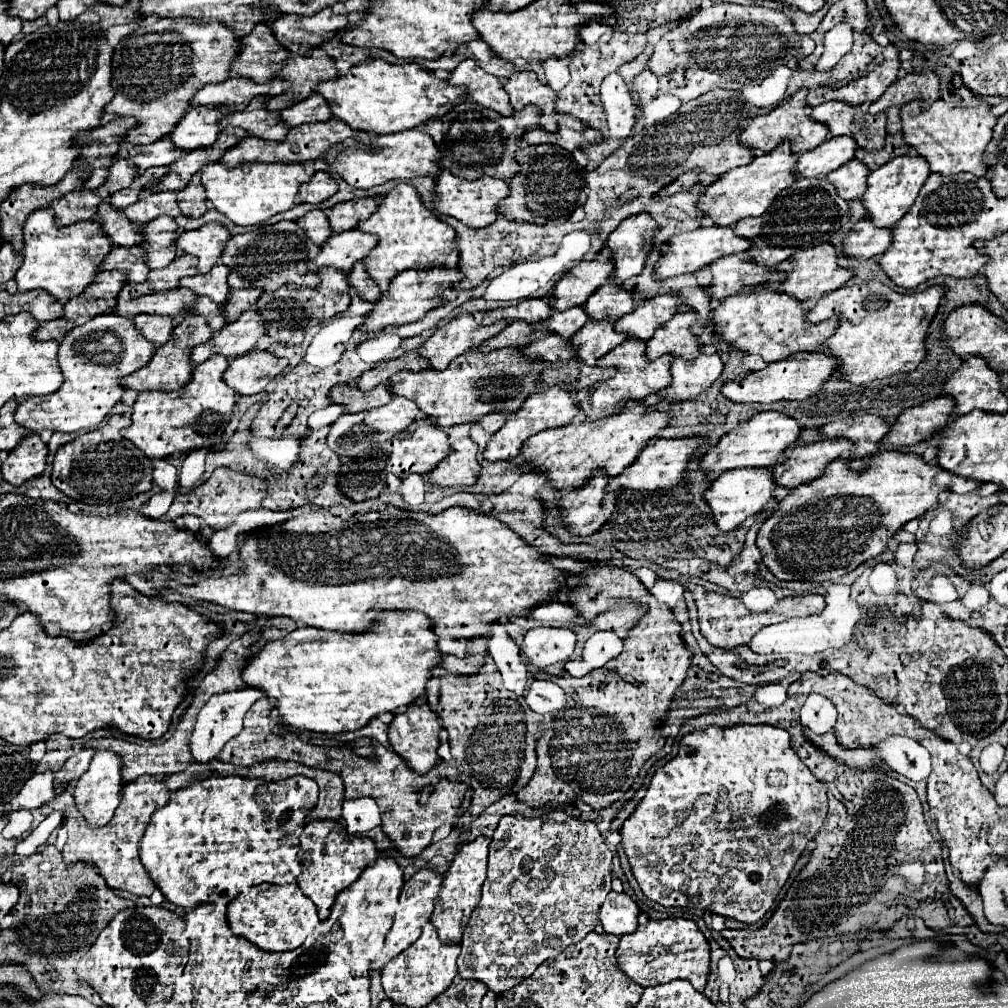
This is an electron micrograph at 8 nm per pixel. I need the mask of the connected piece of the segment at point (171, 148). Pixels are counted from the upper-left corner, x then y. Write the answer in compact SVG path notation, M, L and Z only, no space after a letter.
M161 139L161 141L147 145L145 151L137 157L131 157L131 161L139 167L139 171L145 171L145 169L155 167L155 165L171 165L173 161L181 159L185 153L187 151L181 151L169 139Z

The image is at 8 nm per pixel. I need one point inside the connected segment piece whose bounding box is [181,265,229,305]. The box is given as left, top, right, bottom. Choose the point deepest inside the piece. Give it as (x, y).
(214, 285)

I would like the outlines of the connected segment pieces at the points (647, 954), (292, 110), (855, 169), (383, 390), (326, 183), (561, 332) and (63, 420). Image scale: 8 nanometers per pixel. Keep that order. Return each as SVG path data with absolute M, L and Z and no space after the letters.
M663 919L639 925L635 933L623 935L617 949L617 965L633 981L643 987L669 983L673 979L687 979L697 991L703 991L709 979L711 949L705 935L695 921L689 919Z
M315 93L309 99L281 111L281 117L289 127L297 127L297 125L303 125L303 123L327 121L327 119L333 117L333 113L329 109L329 103L321 95Z
M851 159L843 167L831 171L827 175L827 181L837 189L841 199L849 201L849 199L861 199L861 195L867 191L865 185L867 175L869 175L867 167L861 161Z
M339 385L333 391L333 403L343 407L343 413L359 413L359 411L371 411L377 409L393 399L391 389L387 385L379 385L367 393L359 391L357 387Z
M315 173L309 183L303 183L299 189L299 197L303 203L321 203L327 201L331 195L335 195L337 183L329 173Z
M571 307L563 313L553 313L545 321L539 321L535 325L535 329L537 331L545 329L549 333L555 333L555 335L563 337L563 339L571 339L585 323L587 323L587 315L585 315L583 307Z
M97 315L95 319L91 319L85 325L79 325L75 329L71 329L65 337L63 343L59 345L59 367L63 371L63 385L59 391L45 395L45 397L29 397L25 399L15 413L15 421L25 427L25 429L33 429L33 431L41 431L41 429L53 429L53 431L79 431L79 429L91 429L97 427L109 413L111 409L121 401L123 397L123 385L121 385L121 377L141 369L143 365L147 365L155 353L155 343L147 341L141 331L137 331L137 327L133 325L133 319L127 317L119 317L119 315Z

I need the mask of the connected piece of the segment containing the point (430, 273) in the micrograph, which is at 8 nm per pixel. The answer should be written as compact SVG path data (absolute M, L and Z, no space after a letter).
M433 267L433 269L423 269L423 271L403 271L401 275L397 275L391 281L391 287L387 291L383 291L381 299L375 303L375 309L367 315L361 329L373 333L373 331L381 331L387 325L405 325L405 323L417 321L427 311L439 307L441 299L445 297L445 291L463 279L465 279L465 275L459 269L449 269L449 267Z

